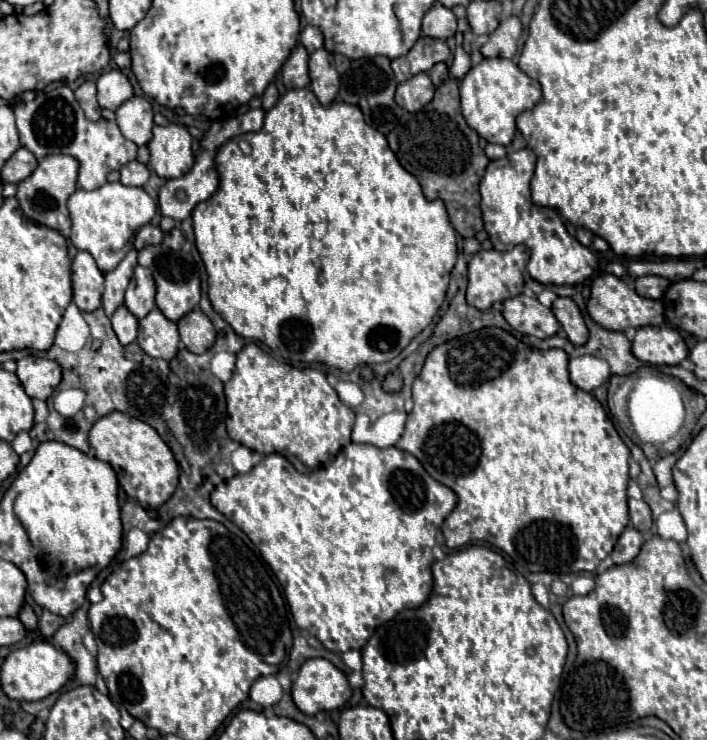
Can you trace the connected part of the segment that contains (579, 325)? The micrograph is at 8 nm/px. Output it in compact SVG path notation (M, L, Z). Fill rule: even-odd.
M556 298L552 304L552 312L574 346L582 346L588 340L588 328L572 298Z

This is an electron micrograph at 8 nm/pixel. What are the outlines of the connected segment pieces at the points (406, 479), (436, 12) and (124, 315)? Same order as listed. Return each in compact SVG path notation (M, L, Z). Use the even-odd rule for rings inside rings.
M356 442L344 446L328 468L308 474L300 474L282 454L268 454L250 472L218 484L210 500L260 550L284 588L296 626L332 652L360 650L380 624L428 598L436 532L456 506L456 494L436 482L412 454Z
M436 2L422 20L422 34L438 40L452 38L456 34L456 16L450 8L440 6L440 2Z
M120 306L114 314L112 314L112 328L120 340L120 344L132 344L136 340L136 332L138 332L138 320L134 318L134 314L130 314L130 310L126 306Z

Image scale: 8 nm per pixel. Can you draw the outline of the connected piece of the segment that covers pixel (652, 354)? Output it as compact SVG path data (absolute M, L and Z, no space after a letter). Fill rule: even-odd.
M642 326L636 330L632 354L646 364L678 364L688 356L686 344L676 328L670 326Z

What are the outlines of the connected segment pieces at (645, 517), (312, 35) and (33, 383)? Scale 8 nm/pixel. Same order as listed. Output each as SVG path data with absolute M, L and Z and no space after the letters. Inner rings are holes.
M628 500L628 506L630 506L630 524L640 532L650 530L652 514L650 514L648 504L644 500Z
M306 26L300 34L300 44L312 54L312 52L324 48L324 36L320 34L320 30L316 30L316 26Z
M26 356L26 358L18 360L16 376L20 378L20 382L30 398L48 400L48 396L54 392L54 388L62 380L62 370L52 360Z

